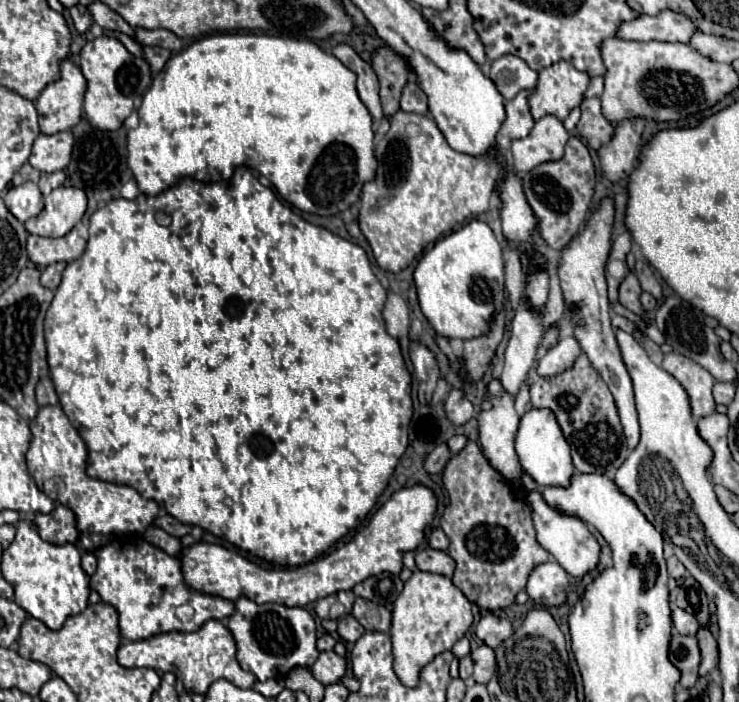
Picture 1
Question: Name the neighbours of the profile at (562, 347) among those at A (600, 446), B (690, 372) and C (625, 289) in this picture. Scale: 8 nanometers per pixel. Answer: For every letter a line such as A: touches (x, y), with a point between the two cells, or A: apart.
A: touches (562, 371)
B: apart
C: apart

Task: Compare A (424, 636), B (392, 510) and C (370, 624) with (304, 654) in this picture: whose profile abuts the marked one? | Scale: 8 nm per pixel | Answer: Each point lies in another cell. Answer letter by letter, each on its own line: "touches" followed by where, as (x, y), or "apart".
A: apart
B: touches (268, 602)
C: apart

